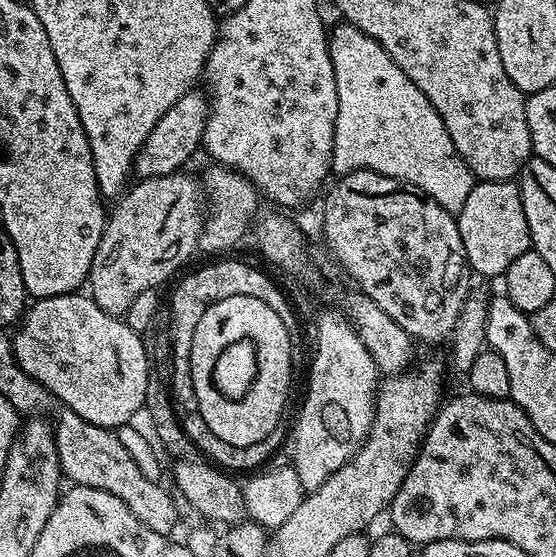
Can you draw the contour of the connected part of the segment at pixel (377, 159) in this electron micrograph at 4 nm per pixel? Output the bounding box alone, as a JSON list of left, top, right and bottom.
[328,23,477,215]

